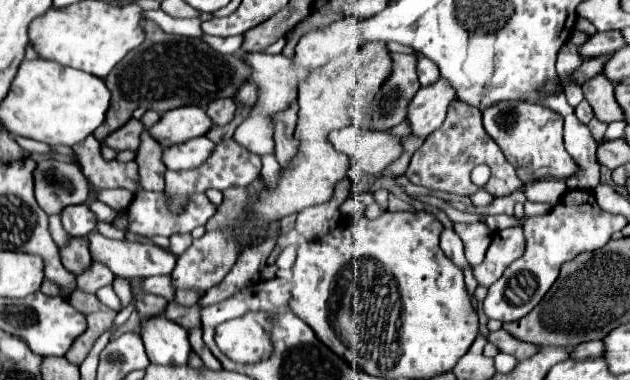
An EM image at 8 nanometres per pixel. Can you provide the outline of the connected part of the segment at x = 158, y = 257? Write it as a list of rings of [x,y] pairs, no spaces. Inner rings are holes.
[[[91,232],[85,236],[91,252],[91,260],[97,260],[105,264],[115,276],[119,278],[149,278],[149,276],[163,276],[171,274],[175,268],[175,256],[155,244],[143,244],[143,242],[127,242],[127,240],[109,240],[101,236],[99,232]]]

